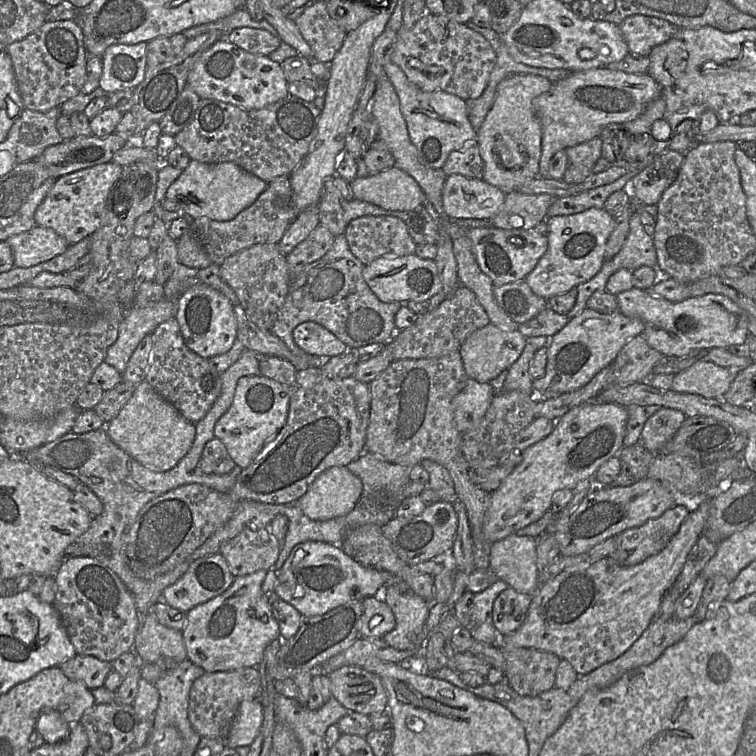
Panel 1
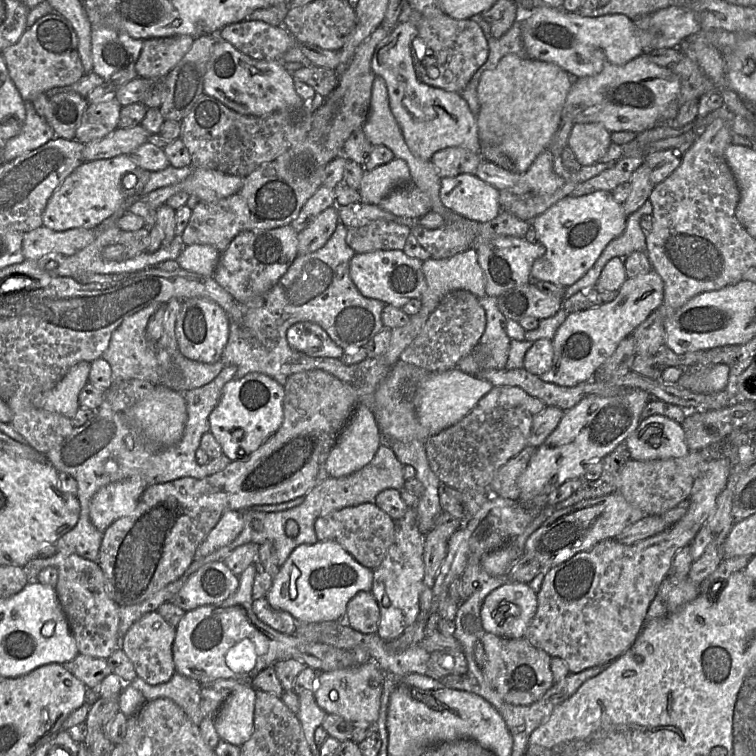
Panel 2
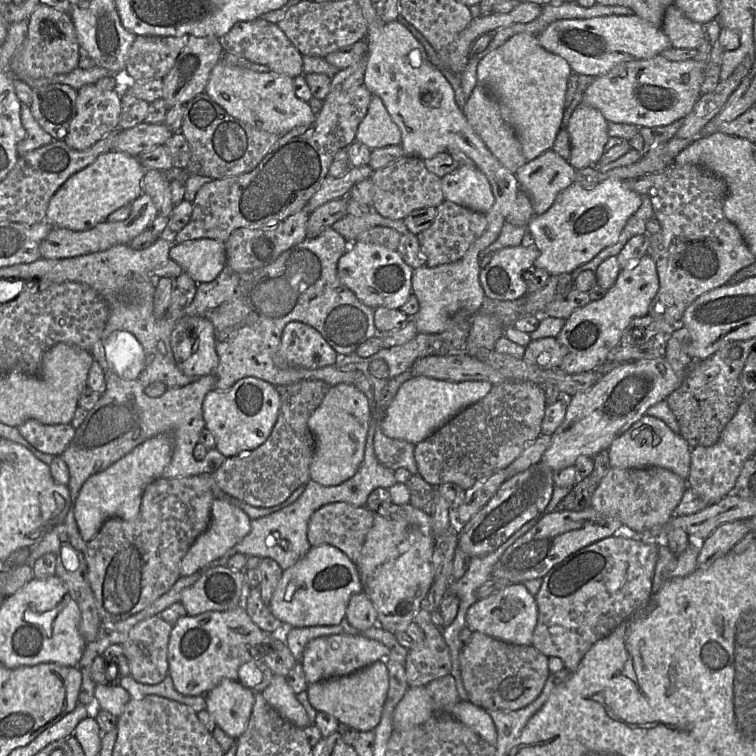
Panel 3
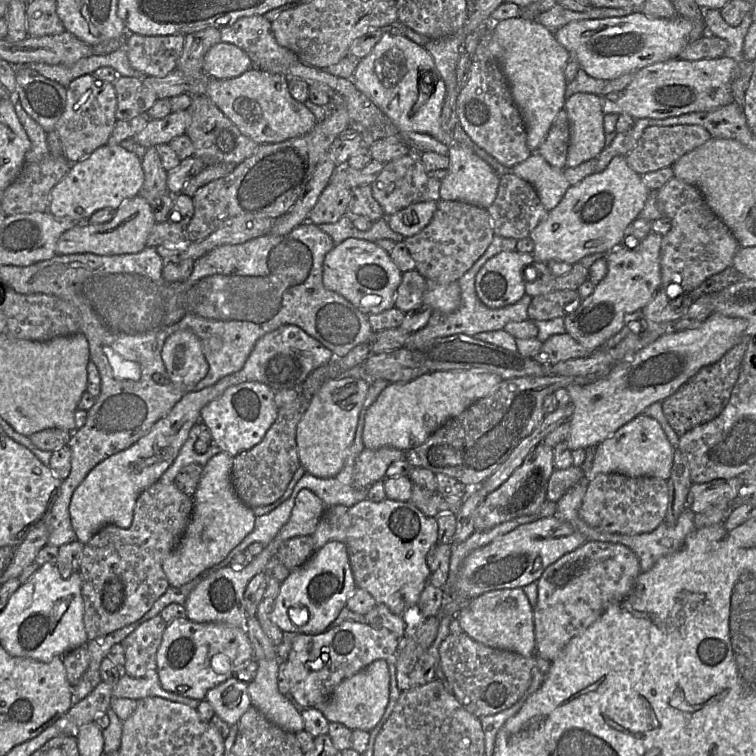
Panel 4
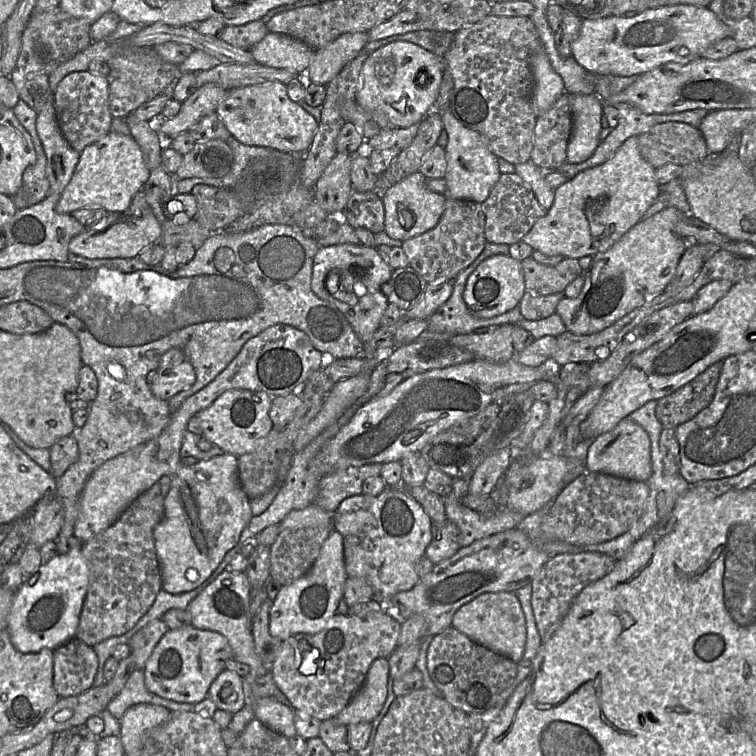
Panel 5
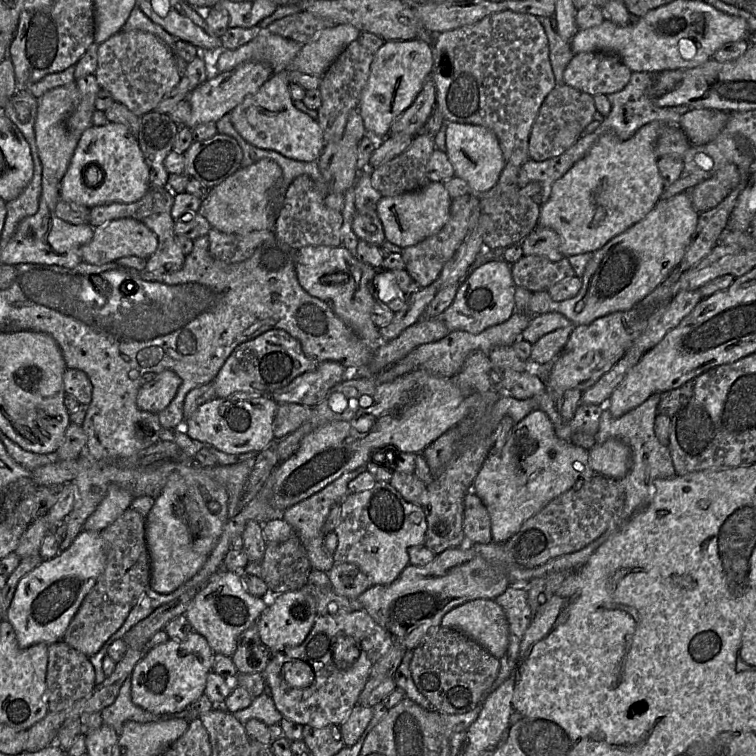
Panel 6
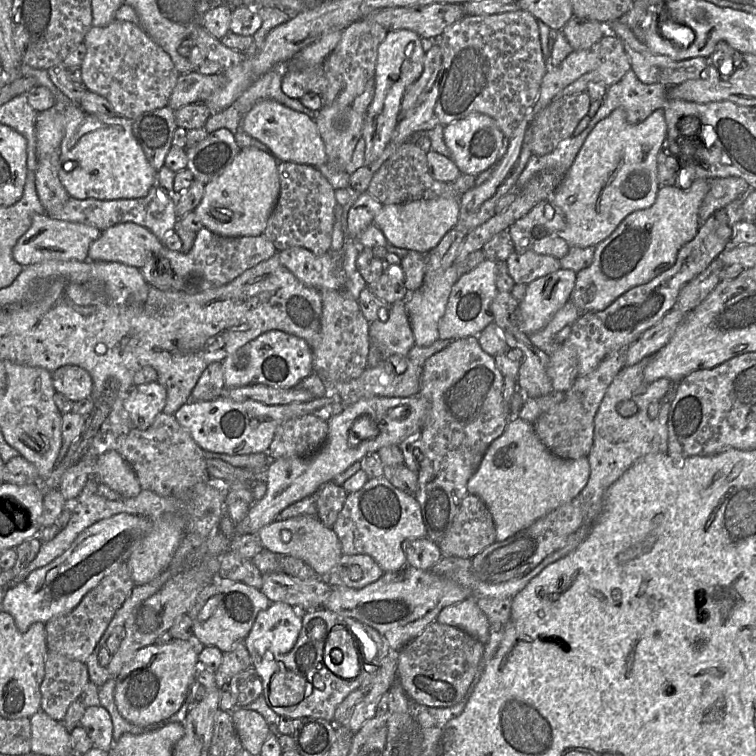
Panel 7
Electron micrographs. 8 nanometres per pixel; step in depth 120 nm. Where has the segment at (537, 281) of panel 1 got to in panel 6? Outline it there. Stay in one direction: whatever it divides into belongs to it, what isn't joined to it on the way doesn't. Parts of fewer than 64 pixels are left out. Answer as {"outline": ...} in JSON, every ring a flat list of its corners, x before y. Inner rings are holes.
{"outline":[[652,121,628,140,620,140,612,133,603,134,588,153,555,182,548,201,541,205,538,226,554,230,560,238,559,251,565,257,593,253,615,236,641,221,654,209,663,192,663,179,658,169,655,144,665,127,661,121]]}

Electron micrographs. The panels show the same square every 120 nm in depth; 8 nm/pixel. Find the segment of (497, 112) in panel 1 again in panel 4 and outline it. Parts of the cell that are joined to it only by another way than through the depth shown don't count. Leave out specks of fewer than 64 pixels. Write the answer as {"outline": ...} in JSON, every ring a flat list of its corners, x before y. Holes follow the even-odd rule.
{"outline":[[522,17,495,22,491,28,489,48,498,61,509,84,527,132,527,145,536,152,565,104,565,67,570,53,560,45,554,33,538,23]]}

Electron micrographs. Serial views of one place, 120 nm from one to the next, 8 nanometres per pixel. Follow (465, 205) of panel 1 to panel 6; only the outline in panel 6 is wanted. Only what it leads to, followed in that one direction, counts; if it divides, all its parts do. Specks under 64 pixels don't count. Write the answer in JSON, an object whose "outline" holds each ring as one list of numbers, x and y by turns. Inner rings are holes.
{"outline":[[446,122,445,153,453,166,455,176,468,183,470,194,473,195,484,193,495,186,506,165,496,135,480,125]]}

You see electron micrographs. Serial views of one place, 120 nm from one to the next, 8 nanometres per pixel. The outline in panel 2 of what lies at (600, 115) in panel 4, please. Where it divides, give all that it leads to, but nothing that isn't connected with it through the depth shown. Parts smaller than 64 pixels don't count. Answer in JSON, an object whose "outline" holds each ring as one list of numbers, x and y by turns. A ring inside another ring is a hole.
{"outline":[[577,123,569,135,568,146,582,166,591,166,600,161,611,143,611,132,601,123]]}

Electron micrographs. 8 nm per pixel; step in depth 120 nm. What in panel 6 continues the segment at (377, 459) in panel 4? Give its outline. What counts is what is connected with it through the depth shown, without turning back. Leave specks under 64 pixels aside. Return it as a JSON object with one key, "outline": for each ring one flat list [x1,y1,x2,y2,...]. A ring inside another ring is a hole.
{"outline":[[360,466,355,470,346,472,319,492,285,510,282,519,296,530,296,534,299,536,307,551,313,569,328,572,333,567,335,563,333,555,329,553,325,547,326,535,323,532,323,525,332,506,336,503,342,503,343,500,351,494,348,488,349,482,366,470,366,466]]}

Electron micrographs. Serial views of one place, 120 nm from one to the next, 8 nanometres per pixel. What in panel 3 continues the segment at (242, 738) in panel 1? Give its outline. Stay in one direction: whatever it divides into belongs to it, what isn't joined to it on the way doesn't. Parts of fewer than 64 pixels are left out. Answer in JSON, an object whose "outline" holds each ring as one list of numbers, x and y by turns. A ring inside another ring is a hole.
{"outline":[[222,680,205,695,207,711,226,734,237,740,247,729,255,693,248,682]]}

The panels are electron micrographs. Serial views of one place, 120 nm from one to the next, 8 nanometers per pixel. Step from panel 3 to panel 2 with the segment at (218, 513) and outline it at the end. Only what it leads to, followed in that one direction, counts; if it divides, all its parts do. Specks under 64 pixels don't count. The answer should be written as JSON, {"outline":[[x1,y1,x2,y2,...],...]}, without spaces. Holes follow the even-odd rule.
{"outline":[[227,511,195,552,194,559,205,557,233,542,244,528,243,512]]}

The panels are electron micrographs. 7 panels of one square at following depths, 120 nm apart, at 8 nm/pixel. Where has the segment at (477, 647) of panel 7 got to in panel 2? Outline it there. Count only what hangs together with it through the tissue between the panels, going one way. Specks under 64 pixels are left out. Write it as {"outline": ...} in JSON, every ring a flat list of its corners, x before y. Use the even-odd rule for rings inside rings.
{"outline":[[486,632,482,638,485,663,482,673,487,684,512,705,530,705,538,701,554,684,551,656,532,646,525,638,510,639]]}

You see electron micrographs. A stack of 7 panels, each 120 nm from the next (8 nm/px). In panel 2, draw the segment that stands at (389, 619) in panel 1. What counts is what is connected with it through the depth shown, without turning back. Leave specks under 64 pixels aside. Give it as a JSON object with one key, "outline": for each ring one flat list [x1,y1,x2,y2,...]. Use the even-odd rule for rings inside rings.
{"outline":[[358,592,347,605,348,625,363,634,378,632,380,609,371,592]]}

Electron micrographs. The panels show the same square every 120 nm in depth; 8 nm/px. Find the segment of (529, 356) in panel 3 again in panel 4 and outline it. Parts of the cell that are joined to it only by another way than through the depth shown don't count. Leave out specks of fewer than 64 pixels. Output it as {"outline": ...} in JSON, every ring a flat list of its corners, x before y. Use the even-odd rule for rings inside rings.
{"outline":[[568,333,555,334,546,339,533,357,540,364,555,364,574,358,586,357,590,352]]}

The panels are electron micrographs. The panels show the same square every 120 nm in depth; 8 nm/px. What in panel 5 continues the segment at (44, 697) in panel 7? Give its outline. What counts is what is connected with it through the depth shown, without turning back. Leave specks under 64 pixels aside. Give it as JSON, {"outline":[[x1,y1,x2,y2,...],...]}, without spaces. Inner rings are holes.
{"outline":[[73,638,53,650,53,687,60,698,79,695,91,687,97,673,94,649]]}

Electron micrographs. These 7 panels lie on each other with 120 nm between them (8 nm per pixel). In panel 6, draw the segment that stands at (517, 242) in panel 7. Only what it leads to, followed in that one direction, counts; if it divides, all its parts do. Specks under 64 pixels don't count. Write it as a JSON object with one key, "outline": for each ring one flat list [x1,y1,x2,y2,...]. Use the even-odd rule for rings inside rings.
{"outline":[[537,226,520,245,523,254,527,256,543,256,551,261,558,261,564,257,559,251,559,235,552,229]]}

